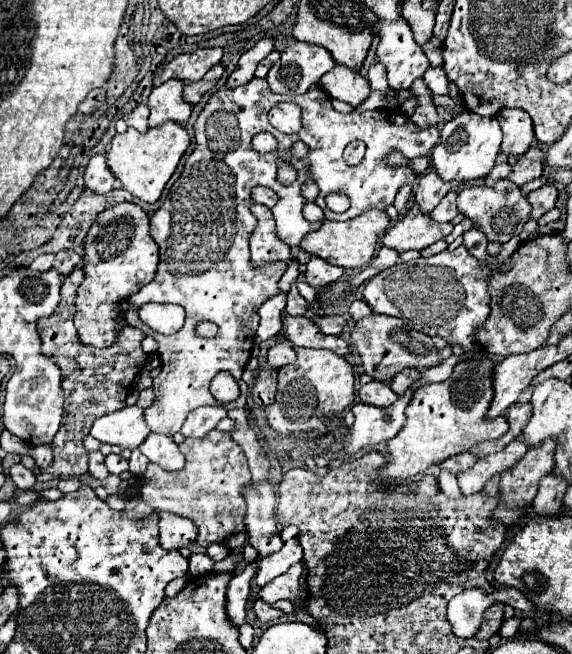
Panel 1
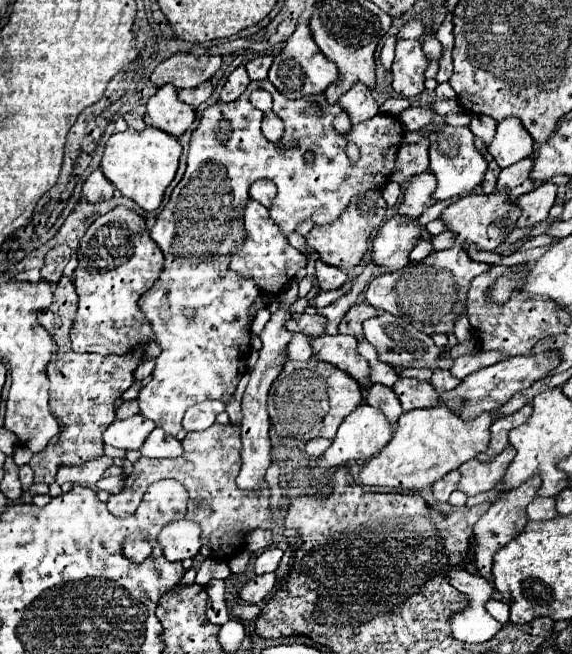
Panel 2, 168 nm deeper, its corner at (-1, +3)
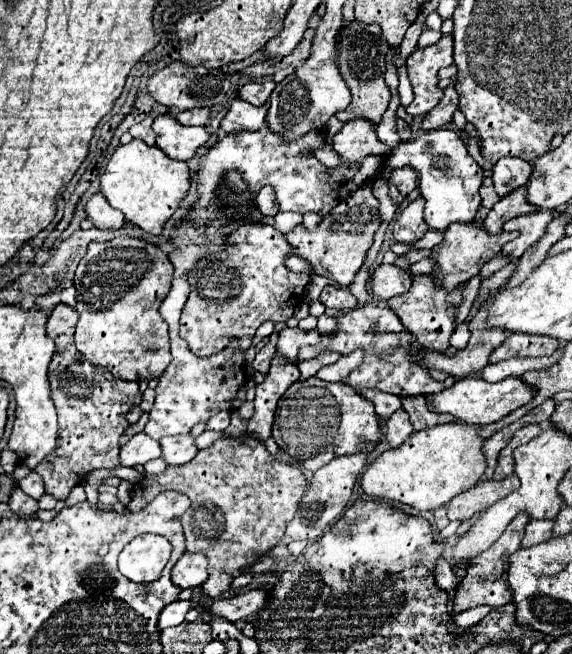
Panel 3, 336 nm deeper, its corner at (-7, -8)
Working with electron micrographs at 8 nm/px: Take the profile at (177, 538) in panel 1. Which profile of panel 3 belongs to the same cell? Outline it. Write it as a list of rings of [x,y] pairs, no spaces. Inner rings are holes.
[[[185,552],[173,566],[171,580],[179,588],[195,588],[207,580],[207,556]]]

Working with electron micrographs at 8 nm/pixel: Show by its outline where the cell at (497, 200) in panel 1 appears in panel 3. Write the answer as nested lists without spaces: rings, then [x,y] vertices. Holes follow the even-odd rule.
[[[477,222],[451,224],[451,228],[447,228],[447,232],[443,232],[443,234],[445,234],[443,242],[433,248],[431,256],[437,260],[435,270],[441,274],[439,280],[441,280],[443,288],[447,288],[447,290],[453,290],[455,286],[465,284],[475,274],[479,274],[483,264],[487,264],[493,256],[497,256],[507,242],[511,242],[511,240],[515,240],[515,236],[519,236],[519,232],[505,232],[505,230],[501,230],[499,234],[491,234]]]

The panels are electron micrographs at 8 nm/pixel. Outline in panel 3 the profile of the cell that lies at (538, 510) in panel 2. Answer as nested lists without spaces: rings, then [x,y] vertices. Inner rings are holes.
[[[531,520],[525,528],[525,538],[521,542],[523,548],[551,540],[553,538],[553,520]]]

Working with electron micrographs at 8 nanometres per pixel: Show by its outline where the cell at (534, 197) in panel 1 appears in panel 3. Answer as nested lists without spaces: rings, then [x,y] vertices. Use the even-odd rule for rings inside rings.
[[[537,210],[527,216],[515,216],[513,220],[507,220],[503,224],[503,230],[519,230],[521,234],[513,242],[507,242],[501,252],[509,254],[511,260],[519,260],[523,252],[543,236],[547,224],[553,220],[553,214],[555,210]]]

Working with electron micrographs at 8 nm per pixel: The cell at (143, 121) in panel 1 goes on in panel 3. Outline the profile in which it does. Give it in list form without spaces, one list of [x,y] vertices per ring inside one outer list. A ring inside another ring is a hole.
[[[145,118],[143,122],[133,124],[133,126],[129,128],[131,136],[143,140],[145,144],[155,144],[155,134],[153,134],[153,130],[151,130],[151,122],[153,122],[153,118]]]

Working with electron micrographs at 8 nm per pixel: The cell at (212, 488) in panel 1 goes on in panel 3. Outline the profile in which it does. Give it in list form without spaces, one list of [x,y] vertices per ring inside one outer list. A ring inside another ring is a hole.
[[[247,434],[239,438],[221,436],[209,448],[199,450],[191,462],[167,466],[167,470],[157,476],[145,474],[143,482],[133,486],[131,510],[145,508],[163,490],[187,494],[193,510],[205,512],[205,516],[193,516],[185,540],[187,552],[207,554],[209,578],[203,584],[203,592],[217,598],[229,590],[235,576],[283,538],[305,492],[305,476],[299,468],[271,458],[263,442]]]

